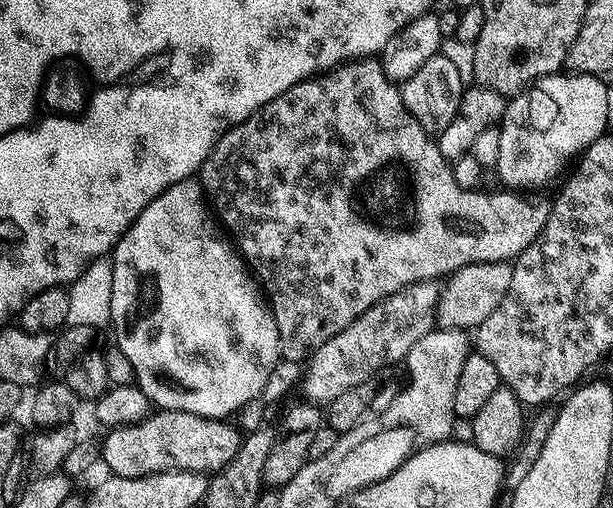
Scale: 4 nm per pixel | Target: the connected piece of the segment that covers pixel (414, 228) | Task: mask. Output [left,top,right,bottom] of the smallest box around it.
[197,56,551,364]

